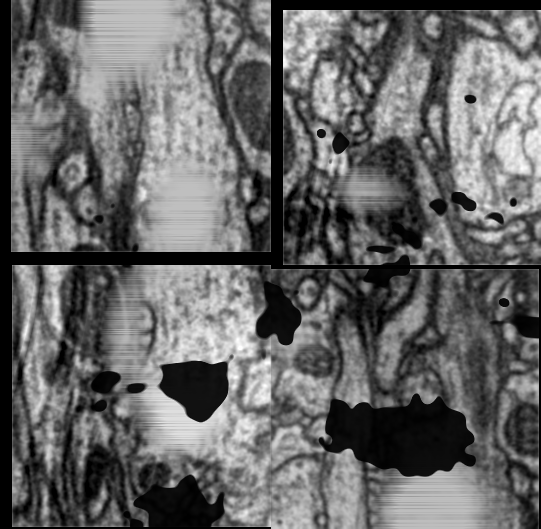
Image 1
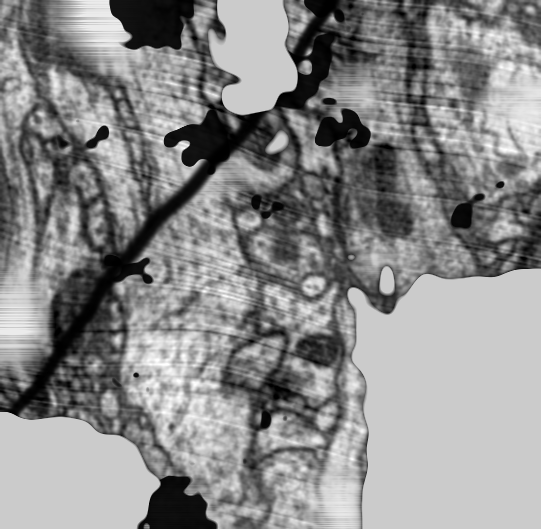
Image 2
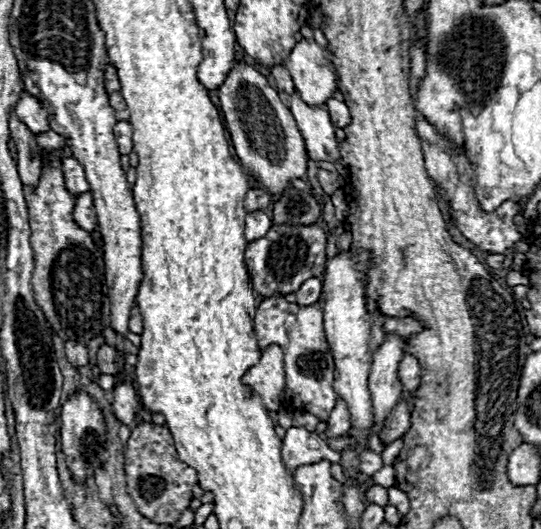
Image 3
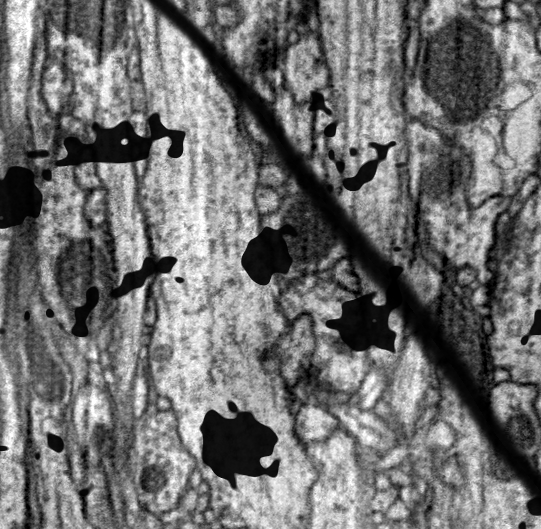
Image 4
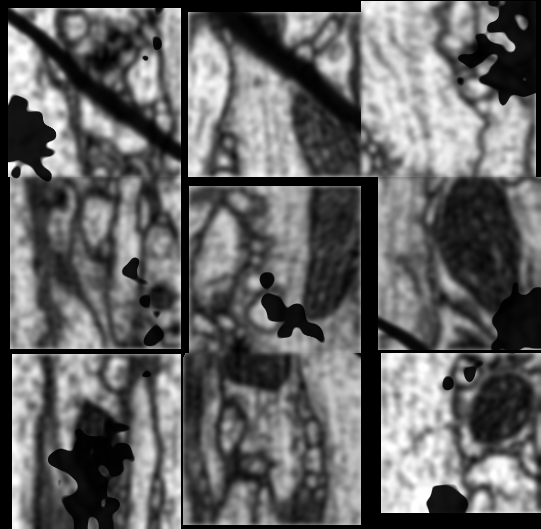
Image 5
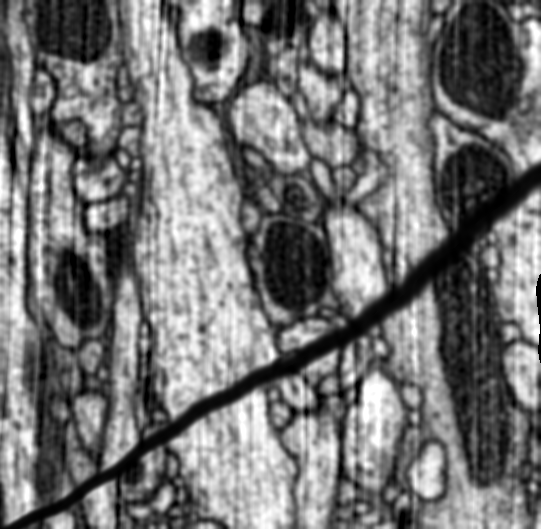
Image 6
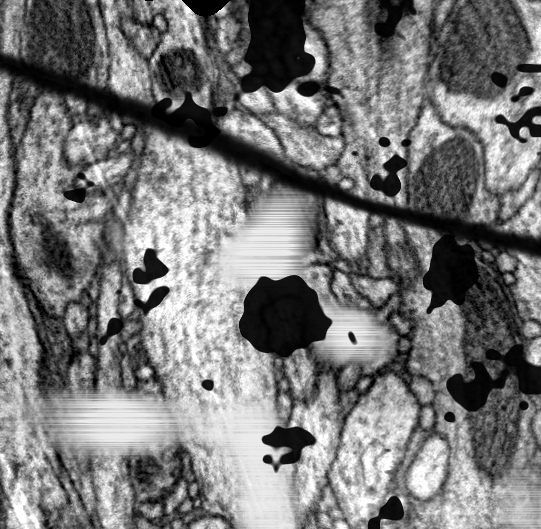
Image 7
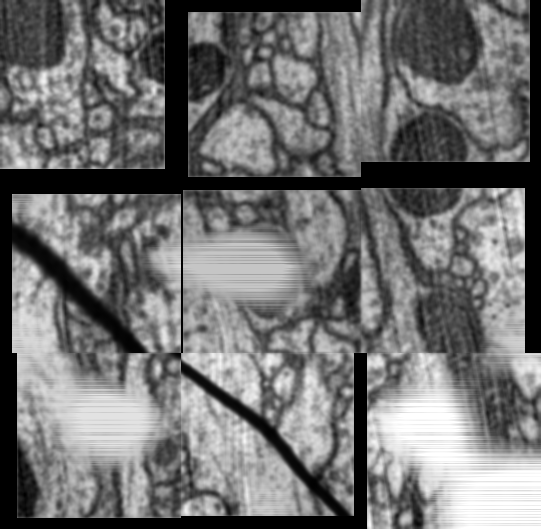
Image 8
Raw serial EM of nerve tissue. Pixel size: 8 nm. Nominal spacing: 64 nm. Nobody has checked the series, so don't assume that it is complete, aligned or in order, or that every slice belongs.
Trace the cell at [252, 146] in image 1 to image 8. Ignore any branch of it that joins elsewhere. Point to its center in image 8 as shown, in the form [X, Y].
[236, 136]

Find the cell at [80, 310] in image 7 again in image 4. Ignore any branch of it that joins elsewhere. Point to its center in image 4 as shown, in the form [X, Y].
[87, 348]

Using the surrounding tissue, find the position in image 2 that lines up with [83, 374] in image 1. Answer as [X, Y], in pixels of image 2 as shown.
[62, 383]

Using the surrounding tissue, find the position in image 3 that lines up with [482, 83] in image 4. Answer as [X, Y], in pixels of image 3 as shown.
[493, 63]

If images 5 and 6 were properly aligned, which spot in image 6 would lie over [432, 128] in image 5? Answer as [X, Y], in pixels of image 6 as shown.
[244, 472]

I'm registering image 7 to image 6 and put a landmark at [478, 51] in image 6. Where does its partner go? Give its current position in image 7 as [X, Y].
[488, 33]

